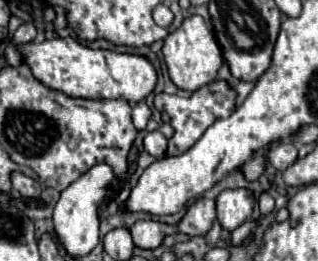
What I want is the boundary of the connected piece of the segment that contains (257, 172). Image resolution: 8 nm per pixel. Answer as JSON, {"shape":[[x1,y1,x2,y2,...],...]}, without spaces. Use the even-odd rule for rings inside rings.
{"shape":[[255,155,253,159,249,159,247,163,243,163,239,167,239,171,245,175,247,181,257,181,263,171,265,171,265,165,267,165,267,155]]}

